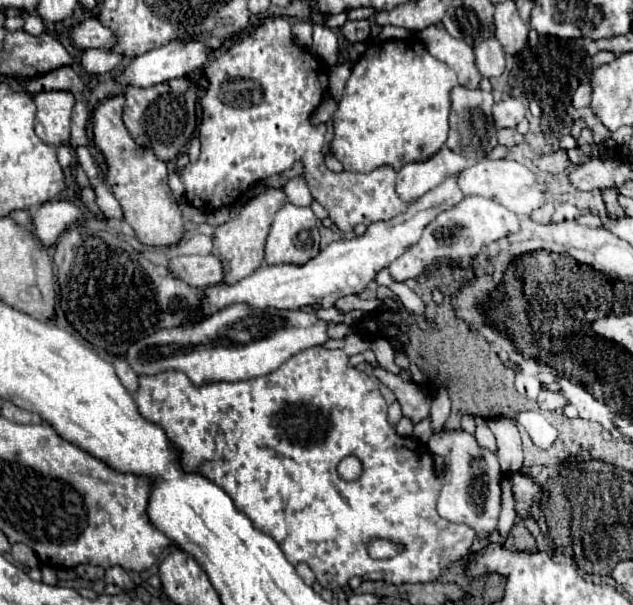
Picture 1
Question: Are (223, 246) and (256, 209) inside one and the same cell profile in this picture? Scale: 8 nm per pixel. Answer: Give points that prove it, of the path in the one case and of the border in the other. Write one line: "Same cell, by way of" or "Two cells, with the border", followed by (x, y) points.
Same cell, by way of (239, 224)

